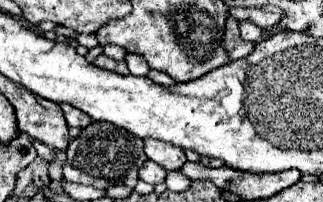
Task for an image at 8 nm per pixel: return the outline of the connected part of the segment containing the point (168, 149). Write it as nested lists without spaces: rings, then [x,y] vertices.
[[[154,138],[144,140],[144,152],[150,160],[164,166],[168,172],[181,170],[187,161],[185,152],[181,148],[162,140],[154,140]]]

